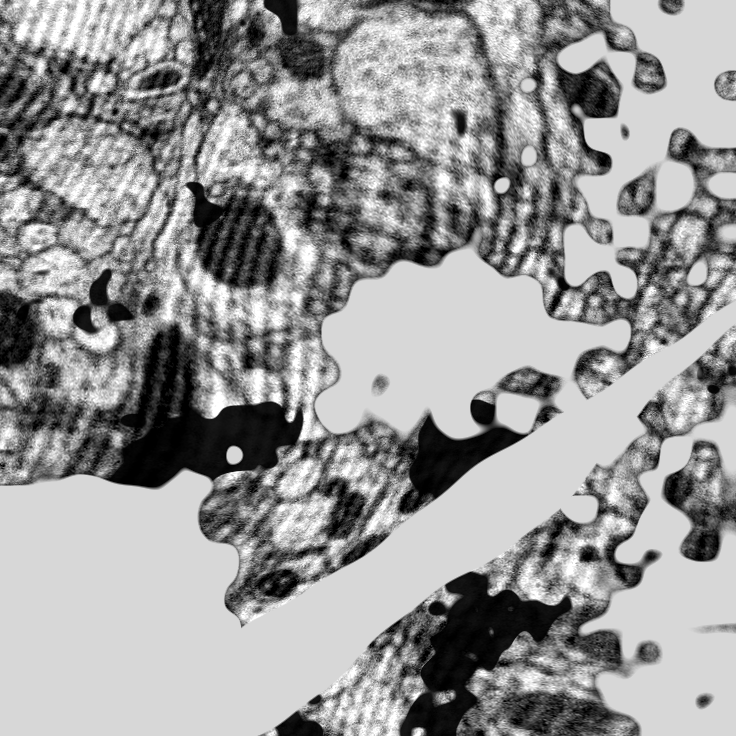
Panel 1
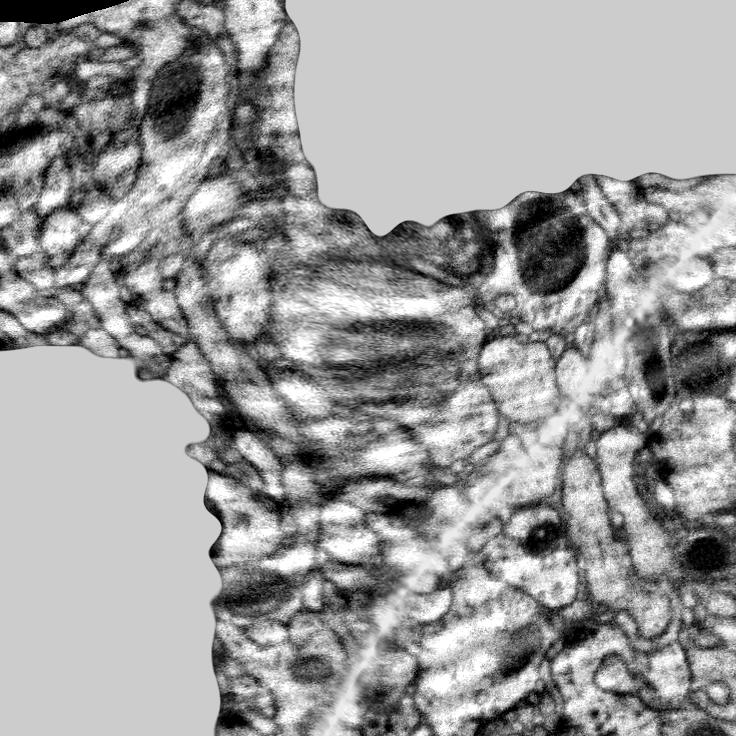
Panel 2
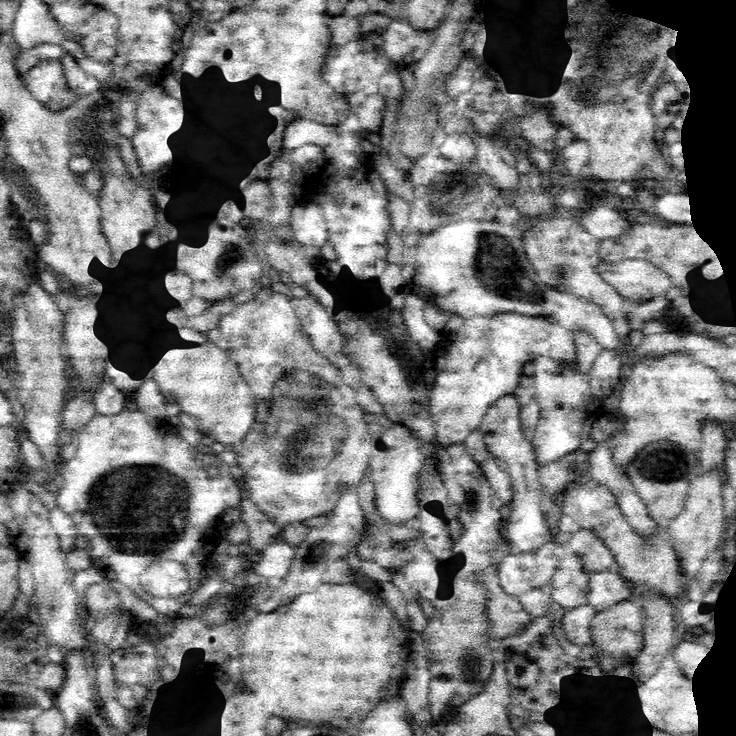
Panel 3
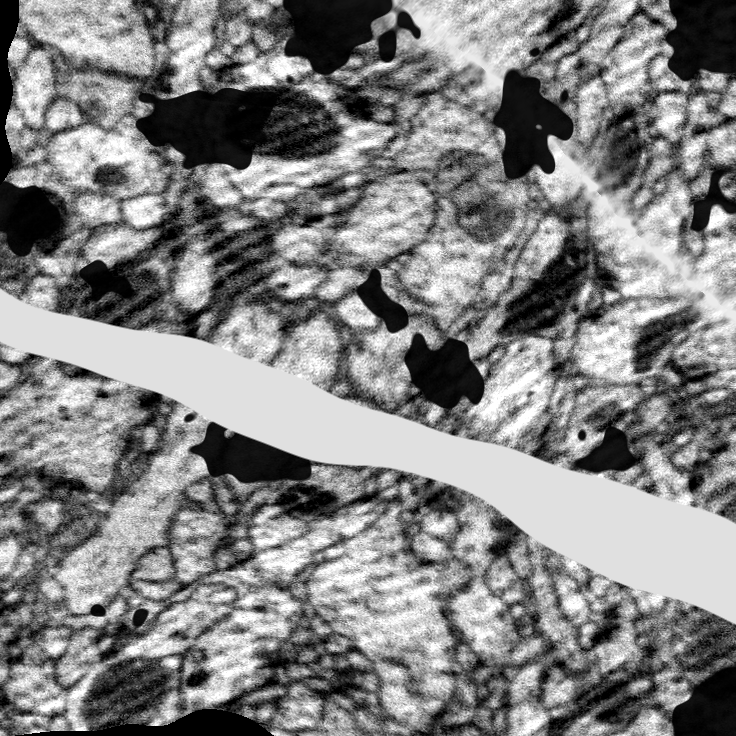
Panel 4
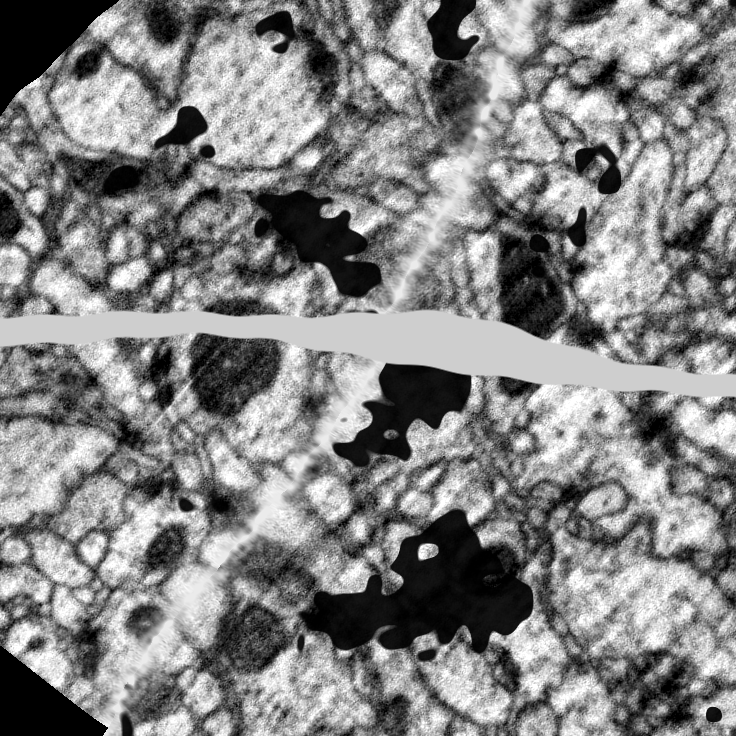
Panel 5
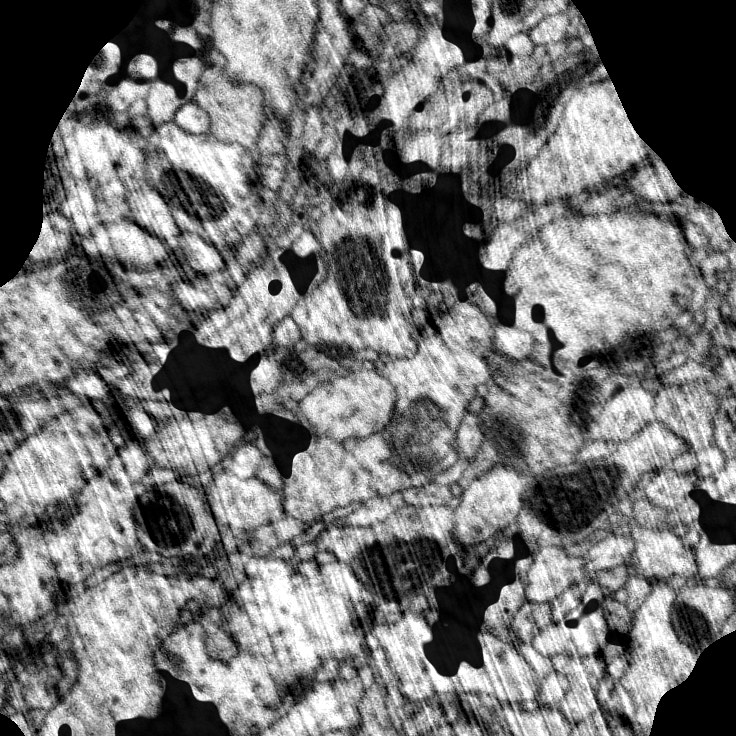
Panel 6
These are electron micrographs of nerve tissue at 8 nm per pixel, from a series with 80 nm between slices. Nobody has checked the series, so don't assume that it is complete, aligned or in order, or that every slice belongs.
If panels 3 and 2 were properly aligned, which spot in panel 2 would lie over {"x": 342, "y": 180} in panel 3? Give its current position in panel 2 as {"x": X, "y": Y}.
{"x": 383, "y": 590}

